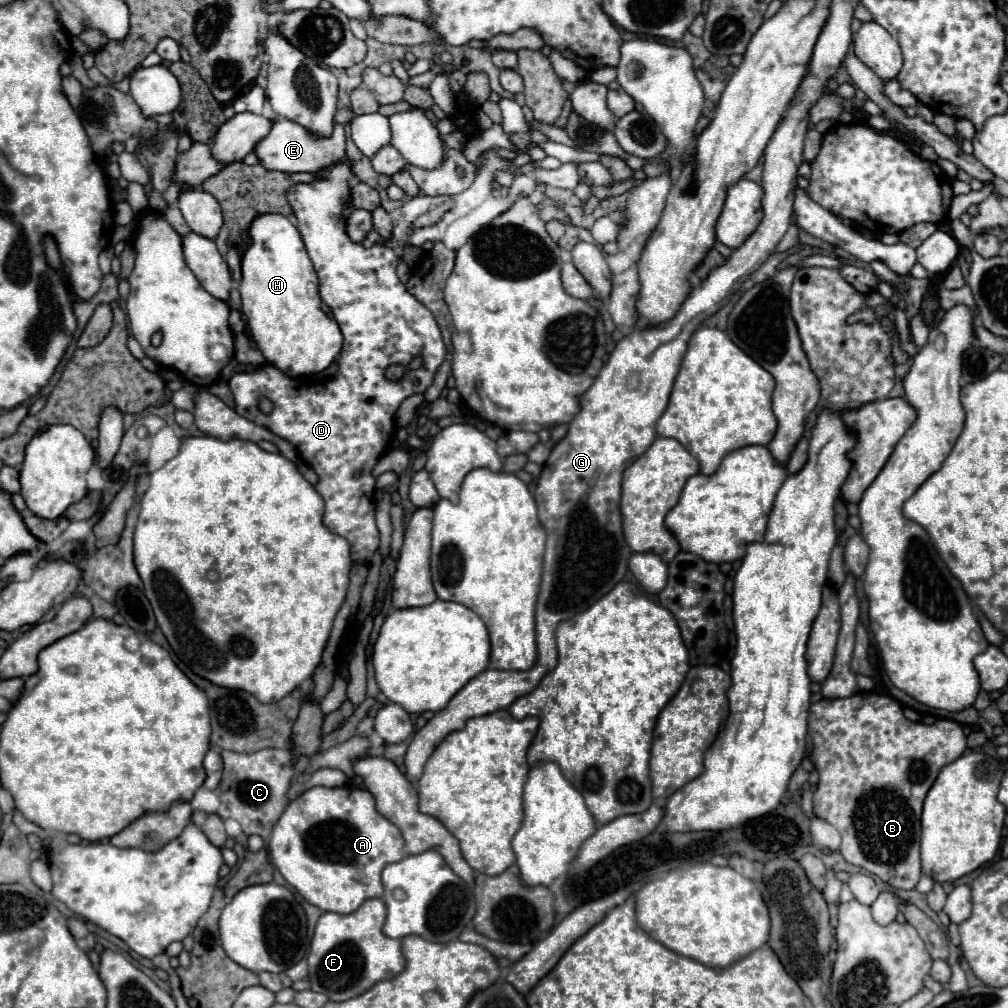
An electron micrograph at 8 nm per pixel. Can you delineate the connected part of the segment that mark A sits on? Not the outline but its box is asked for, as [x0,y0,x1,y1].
[268,787,404,913]

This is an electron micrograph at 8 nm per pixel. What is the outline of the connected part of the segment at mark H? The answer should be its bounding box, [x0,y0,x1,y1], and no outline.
[239,213,342,377]

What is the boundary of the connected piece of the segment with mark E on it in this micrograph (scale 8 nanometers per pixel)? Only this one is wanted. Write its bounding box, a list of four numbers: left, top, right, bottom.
[254,119,346,173]

